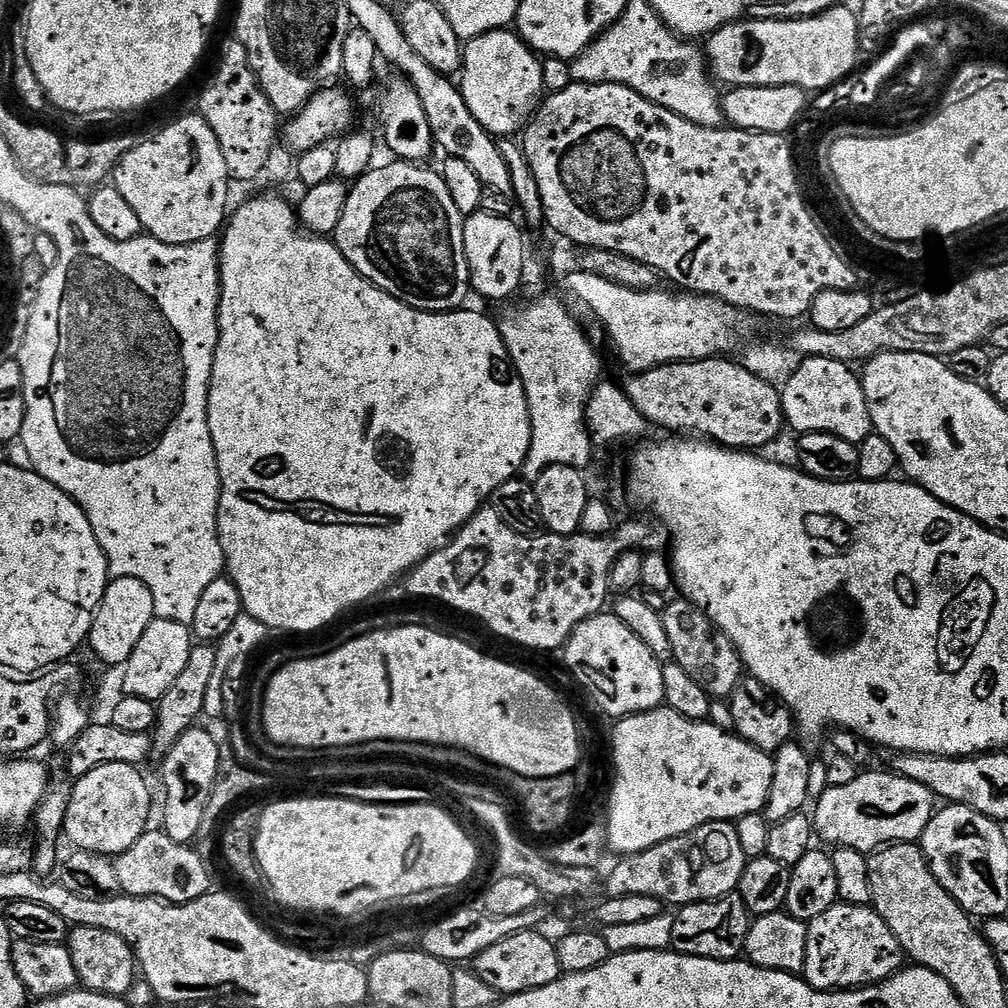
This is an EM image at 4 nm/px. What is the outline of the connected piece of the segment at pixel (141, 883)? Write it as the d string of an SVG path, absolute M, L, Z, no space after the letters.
M145 830L138 838L138 842L130 846L130 850L115 857L114 863L118 870L120 892L125 896L151 896L170 904L189 904L208 895L210 891L208 868L204 865L203 858L195 852L195 847L174 842L174 838L170 838L163 830L152 831Z

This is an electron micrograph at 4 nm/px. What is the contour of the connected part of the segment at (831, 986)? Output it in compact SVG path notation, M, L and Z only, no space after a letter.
M837 902L826 914L807 921L806 962L802 973L808 985L823 992L877 984L905 967L906 957L898 938L880 915L863 904Z

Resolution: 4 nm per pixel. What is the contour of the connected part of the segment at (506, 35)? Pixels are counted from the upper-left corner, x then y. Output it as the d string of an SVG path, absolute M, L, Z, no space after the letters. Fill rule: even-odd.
M512 30L482 34L467 41L462 51L464 63L458 76L458 87L464 95L466 106L470 106L470 114L478 118L478 122L488 131L489 136L515 137L527 128L532 113L536 111L545 95L541 57Z

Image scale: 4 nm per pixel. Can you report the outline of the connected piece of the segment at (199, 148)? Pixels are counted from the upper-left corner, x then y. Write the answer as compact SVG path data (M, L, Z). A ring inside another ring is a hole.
M199 114L184 116L181 120L166 125L157 136L152 136L149 140L141 139L136 148L127 152L117 164L114 186L122 194L122 198L130 202L134 214L138 214L141 229L147 235L167 244L193 244L213 239L225 227L226 217L230 212L230 179L225 155L222 154L218 138Z

